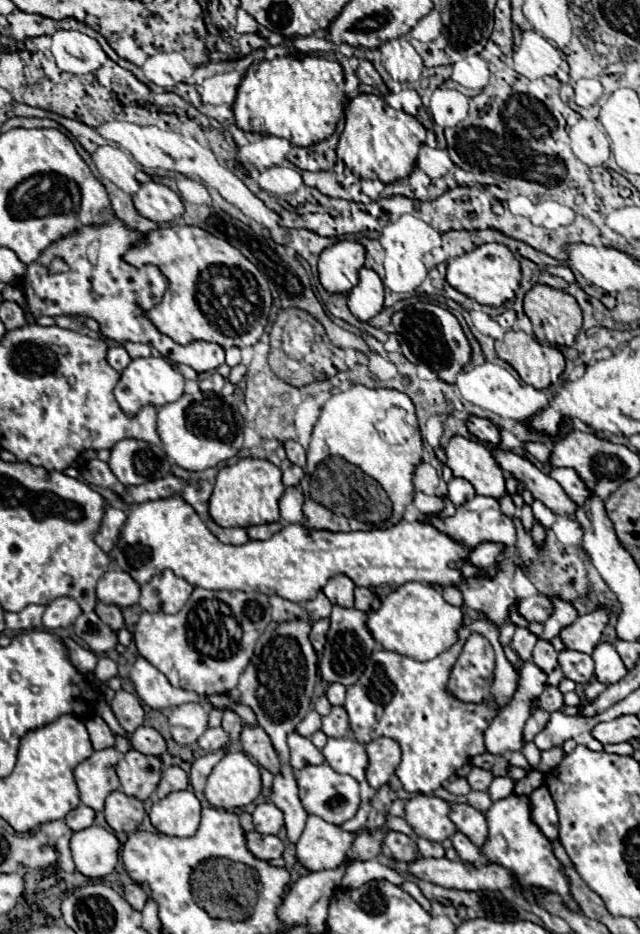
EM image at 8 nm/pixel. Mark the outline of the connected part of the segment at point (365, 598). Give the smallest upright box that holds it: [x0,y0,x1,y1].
[355,586,373,612]

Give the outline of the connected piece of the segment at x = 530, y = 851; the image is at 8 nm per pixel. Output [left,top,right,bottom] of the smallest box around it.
[481,794,577,908]

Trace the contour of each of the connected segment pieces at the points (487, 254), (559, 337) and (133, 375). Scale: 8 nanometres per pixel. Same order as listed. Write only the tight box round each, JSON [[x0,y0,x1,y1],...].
[[447,244,521,306],[523,284,581,346],[113,356,185,416]]

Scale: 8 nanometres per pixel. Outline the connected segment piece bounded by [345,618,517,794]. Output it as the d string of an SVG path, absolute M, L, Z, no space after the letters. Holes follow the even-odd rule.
M477 618L467 626L461 626L459 640L447 652L429 662L419 662L399 652L377 648L371 654L361 678L347 688L345 710L349 714L349 724L355 740L367 744L387 736L401 746L403 760L395 774L409 794L431 794L445 780L449 780L457 768L467 764L471 756L485 752L483 732L495 718L497 710L511 700L515 690L517 670L507 660L499 642L499 628L487 618ZM471 632L483 632L493 644L495 678L491 693L495 703L461 704L447 694L449 672Z

